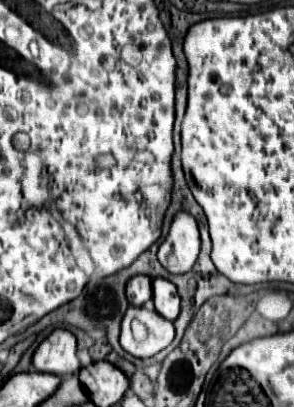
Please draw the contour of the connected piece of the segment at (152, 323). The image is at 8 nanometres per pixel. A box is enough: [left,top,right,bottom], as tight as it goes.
[121,306,175,358]

